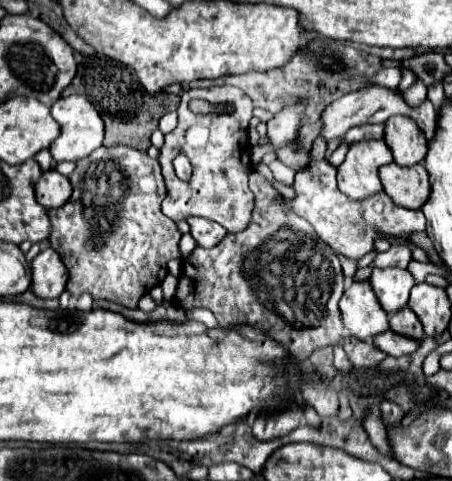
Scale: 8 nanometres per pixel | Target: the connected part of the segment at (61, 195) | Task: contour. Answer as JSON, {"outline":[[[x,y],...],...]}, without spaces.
{"outline":[[[56,170],[42,172],[42,178],[36,182],[36,200],[46,210],[64,206],[68,202],[70,194],[72,194],[70,180]]]}

